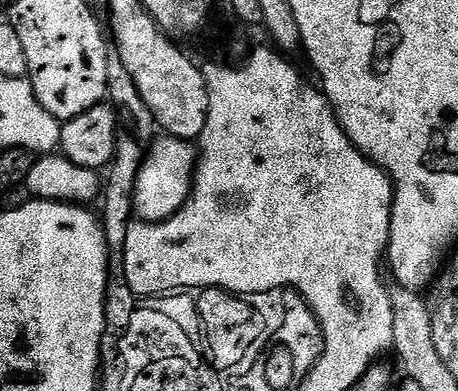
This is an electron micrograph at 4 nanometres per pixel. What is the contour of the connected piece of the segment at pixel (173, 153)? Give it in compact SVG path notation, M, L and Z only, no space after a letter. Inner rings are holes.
M168 135L158 136L158 141L153 146L148 147L147 152L141 163L141 169L138 171L135 179L133 193L133 212L140 220L160 223L167 218L173 217L185 205L191 192L193 175L195 172L195 149L188 141L180 141L177 137Z

